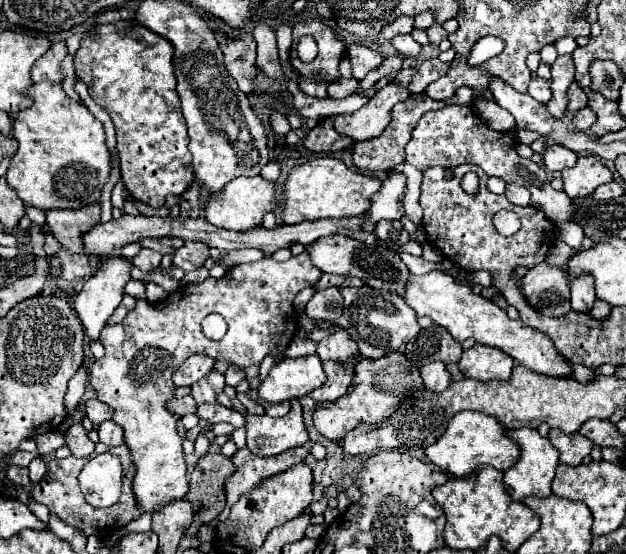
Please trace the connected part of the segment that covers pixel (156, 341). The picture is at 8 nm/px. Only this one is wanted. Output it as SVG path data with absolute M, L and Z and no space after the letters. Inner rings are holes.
M307 250L291 256L287 262L275 262L265 256L259 262L235 266L219 280L207 278L201 284L183 286L159 304L137 300L135 310L123 322L103 328L99 342L105 346L105 356L93 360L89 384L95 388L97 400L115 410L111 420L123 428L123 438L135 466L133 494L141 512L153 514L165 504L185 498L189 492L181 436L175 426L179 418L165 408L175 390L171 380L175 366L191 354L223 358L239 368L259 364L267 354L281 360L297 330L293 298L305 286L313 286L321 274ZM213 312L221 314L229 326L219 342L211 342L201 332L203 318Z

